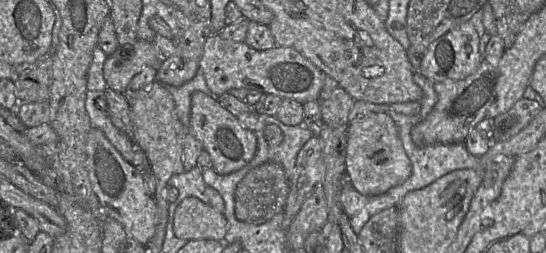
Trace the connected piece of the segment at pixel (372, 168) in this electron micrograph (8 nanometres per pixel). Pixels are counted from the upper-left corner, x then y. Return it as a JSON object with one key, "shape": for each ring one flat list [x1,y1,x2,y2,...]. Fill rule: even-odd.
{"shape":[[370,113,349,123,346,146,346,178,360,194,377,196,402,184,411,175,412,166,399,136,395,121,387,113]]}

